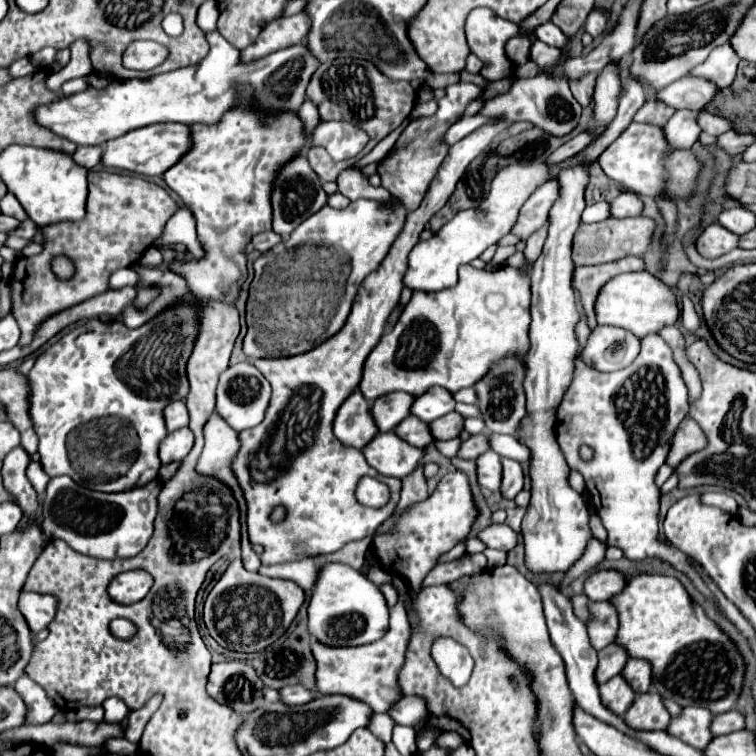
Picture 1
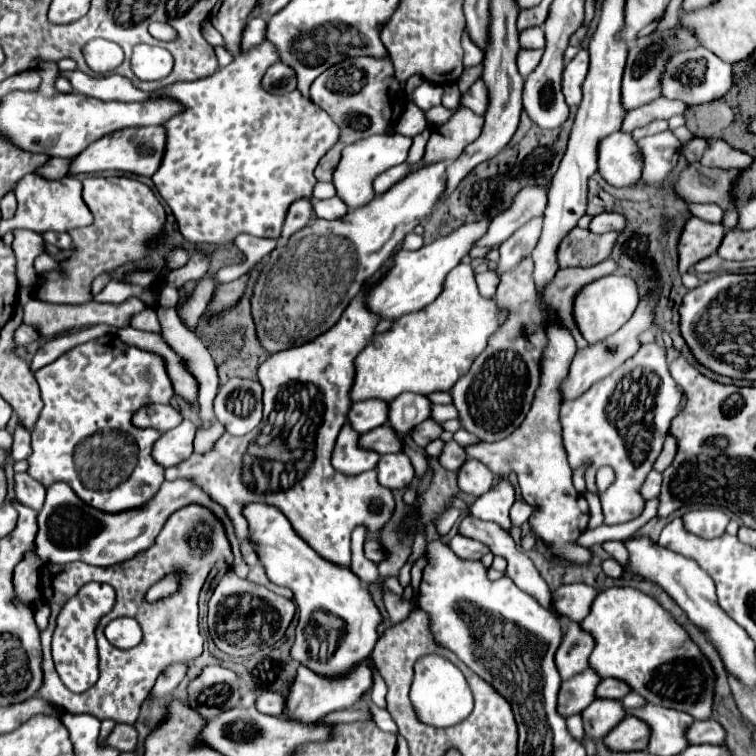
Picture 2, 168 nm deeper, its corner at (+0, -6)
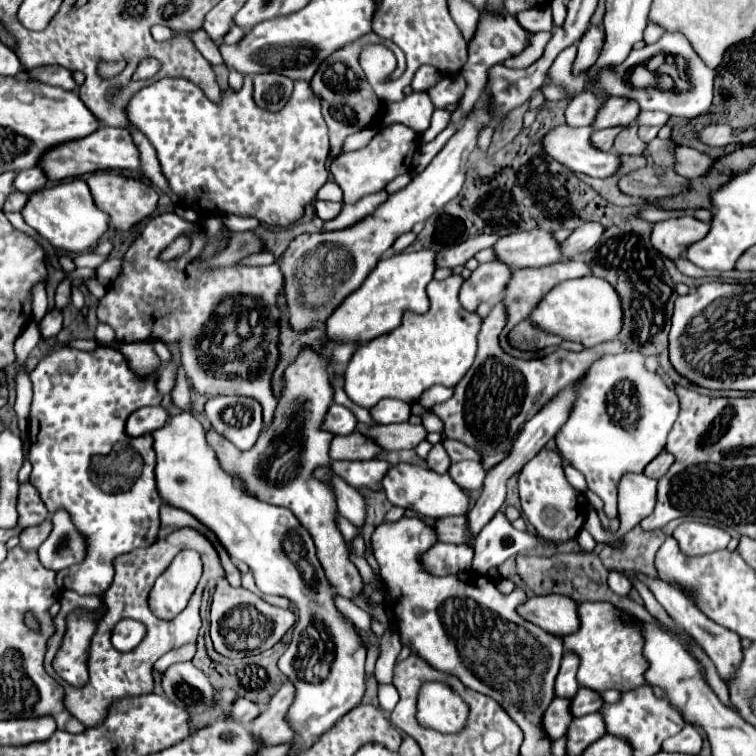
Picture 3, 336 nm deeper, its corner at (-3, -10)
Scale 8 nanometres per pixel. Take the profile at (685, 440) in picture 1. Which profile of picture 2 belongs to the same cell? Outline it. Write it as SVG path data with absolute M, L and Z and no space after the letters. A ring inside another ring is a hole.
M667 435L663 451L657 457L657 461L655 461L655 471L665 471L673 463L675 455L677 455L677 439L673 435Z

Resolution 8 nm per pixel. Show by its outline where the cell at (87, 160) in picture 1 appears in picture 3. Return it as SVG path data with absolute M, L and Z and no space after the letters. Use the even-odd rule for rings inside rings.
M32 167L28 171L20 171L16 177L14 177L14 189L16 191L22 191L22 193L28 193L32 195L34 191L40 191L44 185L46 185L46 175L40 167Z

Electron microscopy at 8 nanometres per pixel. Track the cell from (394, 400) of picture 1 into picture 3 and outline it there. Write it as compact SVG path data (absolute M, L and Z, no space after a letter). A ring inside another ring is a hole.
M334 403L334 405L330 405L320 429L328 431L332 435L350 435L356 429L356 423L358 421L350 409Z

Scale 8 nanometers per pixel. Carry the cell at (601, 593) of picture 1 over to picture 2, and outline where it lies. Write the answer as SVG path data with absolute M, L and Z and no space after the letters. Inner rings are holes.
M585 583L565 585L553 593L553 603L557 603L557 611L561 611L561 615L567 619L581 621L585 615L589 615L597 593L599 591L595 587L589 587Z

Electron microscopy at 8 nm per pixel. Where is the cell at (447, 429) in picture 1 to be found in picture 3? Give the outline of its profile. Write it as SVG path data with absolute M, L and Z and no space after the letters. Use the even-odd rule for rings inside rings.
M358 423L356 429L372 439L384 451L400 451L400 449L414 449L416 443L426 439L426 429L422 425L398 423L398 425L364 425Z

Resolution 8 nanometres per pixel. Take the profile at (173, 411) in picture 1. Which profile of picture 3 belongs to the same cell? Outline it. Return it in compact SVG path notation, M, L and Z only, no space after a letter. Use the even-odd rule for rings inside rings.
M142 407L134 411L126 421L126 435L128 437L142 437L152 433L156 427L162 427L168 421L168 413L158 407Z

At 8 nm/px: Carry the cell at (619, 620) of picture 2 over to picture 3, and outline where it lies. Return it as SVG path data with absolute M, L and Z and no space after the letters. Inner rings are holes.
M580 603L578 631L562 637L564 651L572 651L580 659L578 683L598 693L606 689L628 691L644 683L642 675L644 675L644 667L648 667L648 663L644 663L642 657L644 641L640 639L640 631L636 631L636 627L624 627L618 615L620 611L610 603Z

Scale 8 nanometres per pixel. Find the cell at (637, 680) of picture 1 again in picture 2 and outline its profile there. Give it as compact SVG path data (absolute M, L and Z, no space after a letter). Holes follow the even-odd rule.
M603 679L601 687L597 689L597 697L613 697L613 699L623 699L627 693L631 693L631 687L625 685L625 681L621 683L619 679Z

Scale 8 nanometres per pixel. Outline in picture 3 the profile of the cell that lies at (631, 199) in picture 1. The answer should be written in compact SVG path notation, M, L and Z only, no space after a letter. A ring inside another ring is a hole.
M584 223L576 231L572 231L560 245L566 257L580 257L588 249L592 249L602 235L602 229L598 223Z

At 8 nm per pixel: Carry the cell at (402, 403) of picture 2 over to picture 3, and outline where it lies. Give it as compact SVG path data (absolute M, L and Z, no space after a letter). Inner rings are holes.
M382 399L376 407L370 409L370 415L380 425L400 423L400 421L406 421L410 417L410 405L400 403L398 399Z

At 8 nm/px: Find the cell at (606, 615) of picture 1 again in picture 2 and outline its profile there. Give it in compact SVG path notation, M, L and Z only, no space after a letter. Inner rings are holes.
M569 621L563 643L555 655L561 677L569 679L569 677L585 671L585 667L589 667L589 657L593 653L593 647L595 647L593 635L587 633L581 627L581 623Z

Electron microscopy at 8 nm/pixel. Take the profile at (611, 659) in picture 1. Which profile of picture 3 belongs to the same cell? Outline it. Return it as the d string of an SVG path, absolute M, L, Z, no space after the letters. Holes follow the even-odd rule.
M554 699L542 715L542 731L550 741L560 739L566 735L570 721L570 699Z

